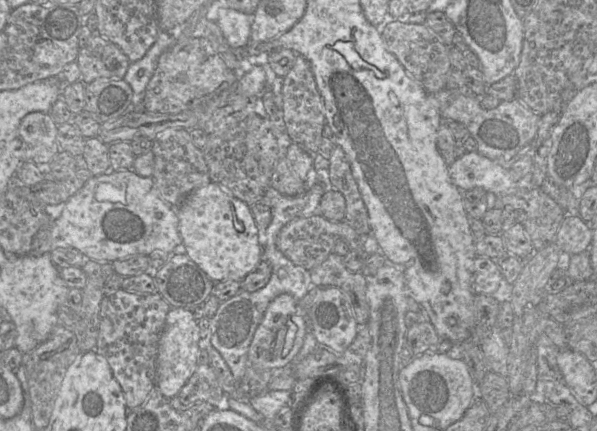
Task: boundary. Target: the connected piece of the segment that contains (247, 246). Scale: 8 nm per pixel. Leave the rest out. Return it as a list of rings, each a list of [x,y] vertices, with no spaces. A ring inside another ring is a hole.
[[[211,182],[192,192],[176,209],[179,218],[179,233],[186,255],[214,282],[228,280],[242,282],[263,259],[263,251],[258,241],[259,228],[250,207],[233,196],[227,188]]]

